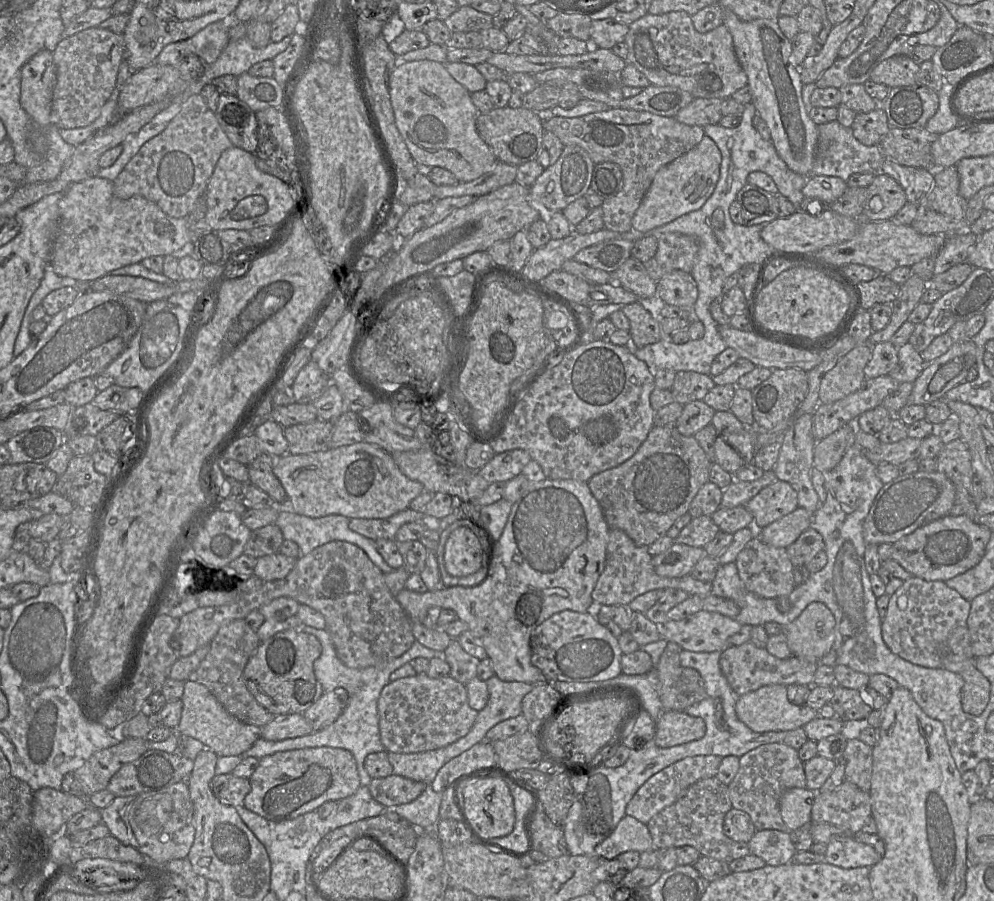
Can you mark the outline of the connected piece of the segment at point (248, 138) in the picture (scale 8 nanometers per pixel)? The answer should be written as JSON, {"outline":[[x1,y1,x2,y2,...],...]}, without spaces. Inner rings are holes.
{"outline":[[220,94,214,113,220,127,232,145,254,154,258,147,256,112,247,103,240,100,237,94]]}

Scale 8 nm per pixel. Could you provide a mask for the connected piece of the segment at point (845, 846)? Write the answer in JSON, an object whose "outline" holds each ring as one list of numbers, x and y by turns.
{"outline":[[854,836,831,841,827,845,825,857,827,863,841,868,870,868,881,859,872,846,858,841]]}

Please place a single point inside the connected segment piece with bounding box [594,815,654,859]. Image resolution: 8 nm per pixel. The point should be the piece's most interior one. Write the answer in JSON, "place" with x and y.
{"place":[631,834]}

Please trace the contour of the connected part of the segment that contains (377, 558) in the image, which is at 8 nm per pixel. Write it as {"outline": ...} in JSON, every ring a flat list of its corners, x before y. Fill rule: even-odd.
{"outline":[[280,512,276,520,276,525,281,529,284,539,294,541,300,548,301,555,306,556,314,549,331,541,345,541,361,548,369,559,384,573,394,571,388,566,376,549,375,541,366,538,352,531,348,524,349,520,341,515,328,515,320,518,311,518,292,512]]}

